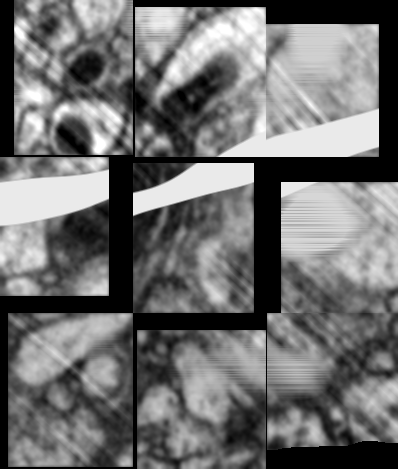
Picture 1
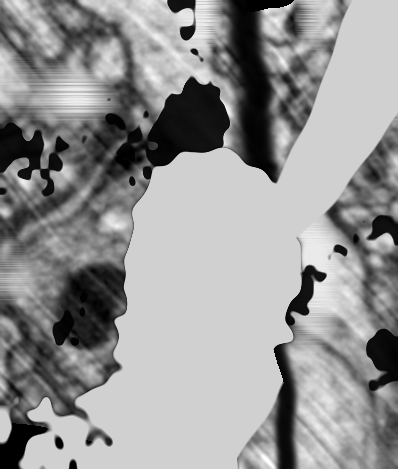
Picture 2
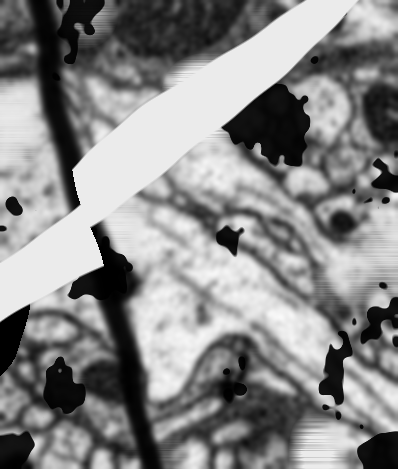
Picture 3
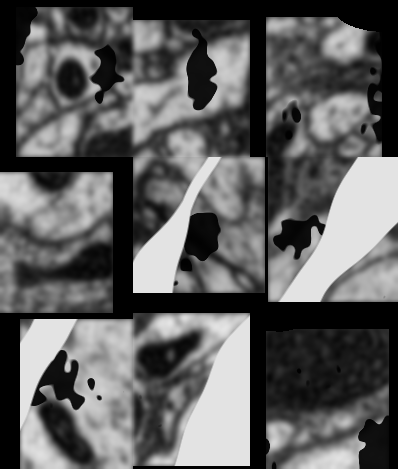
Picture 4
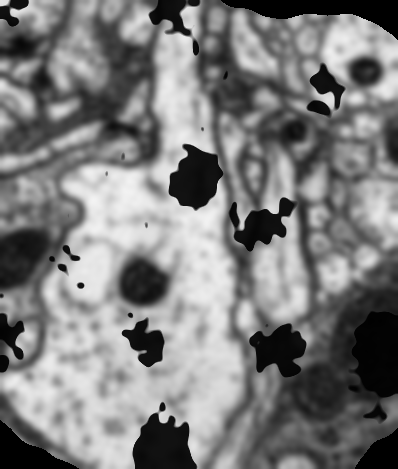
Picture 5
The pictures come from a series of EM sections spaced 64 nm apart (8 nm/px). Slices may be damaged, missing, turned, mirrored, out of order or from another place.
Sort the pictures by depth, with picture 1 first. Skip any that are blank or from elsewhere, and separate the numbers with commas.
1, 4, 2, 3, 5

